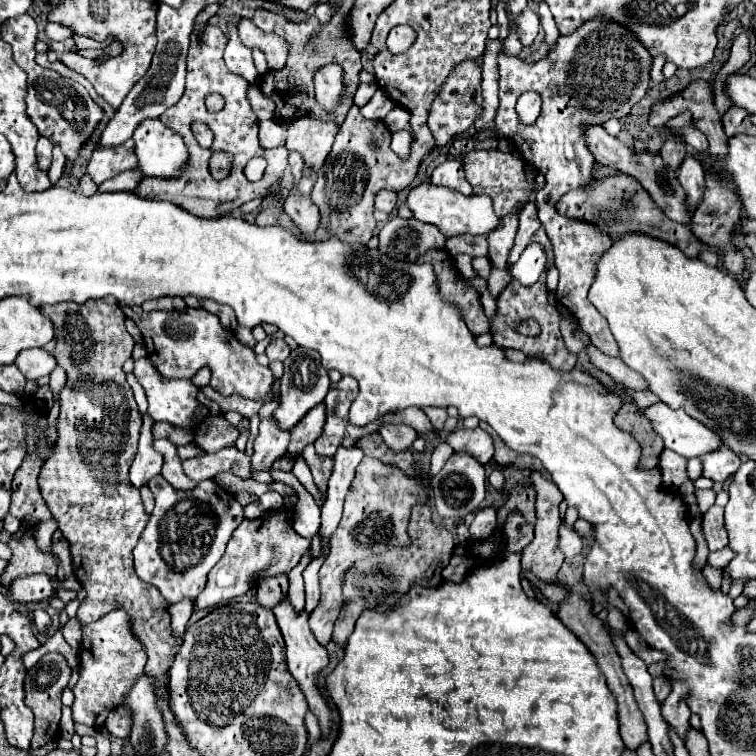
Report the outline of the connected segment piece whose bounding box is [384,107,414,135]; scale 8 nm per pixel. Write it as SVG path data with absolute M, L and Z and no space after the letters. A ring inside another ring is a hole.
M396 107L396 109L392 109L392 111L386 115L384 123L386 123L386 127L406 129L406 131L410 131L410 133L414 135L414 131L412 131L412 127L410 127L410 111L404 109L404 107Z

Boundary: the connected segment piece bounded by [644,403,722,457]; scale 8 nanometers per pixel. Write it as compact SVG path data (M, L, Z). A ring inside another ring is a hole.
M656 403L644 409L652 421L654 431L664 439L666 449L676 451L684 457L700 457L720 447L720 437L704 427L704 423L692 419L684 411L674 411L666 403Z

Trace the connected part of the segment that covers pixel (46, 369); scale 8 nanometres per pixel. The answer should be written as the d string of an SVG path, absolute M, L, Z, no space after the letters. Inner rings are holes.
M28 349L28 351L20 351L20 355L16 357L16 363L14 363L20 373L30 379L30 381L36 381L44 375L50 375L50 371L56 367L56 359L46 353L44 349Z

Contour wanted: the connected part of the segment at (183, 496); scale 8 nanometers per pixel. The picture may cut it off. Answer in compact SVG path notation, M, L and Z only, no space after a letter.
M158 475L148 481L148 487L156 499L156 507L134 549L134 571L144 583L154 585L168 603L196 599L196 595L206 587L206 575L224 555L232 531L244 521L244 507L214 481L202 481L194 491L178 491Z

